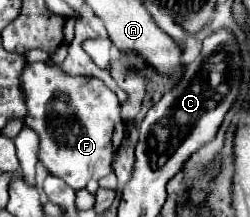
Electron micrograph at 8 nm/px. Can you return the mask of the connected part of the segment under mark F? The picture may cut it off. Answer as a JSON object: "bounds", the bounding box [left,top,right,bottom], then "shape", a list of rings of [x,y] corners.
{"bounds":[21,62,127,190],"shape":[[[33,62],[21,74],[21,84],[27,102],[25,124],[39,134],[39,160],[53,176],[61,178],[73,190],[85,188],[85,184],[93,180],[101,180],[111,174],[111,160],[115,160],[115,148],[123,142],[127,124],[121,118],[121,104],[111,88],[107,88],[101,80],[93,76],[69,76],[57,64]]]}

